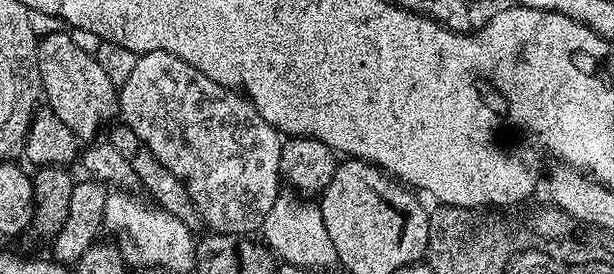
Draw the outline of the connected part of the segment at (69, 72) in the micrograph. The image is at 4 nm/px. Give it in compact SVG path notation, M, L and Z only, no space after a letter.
M54 30L46 35L43 33L38 39L36 60L40 68L44 102L53 114L60 116L63 124L72 128L79 140L94 140L99 137L98 129L105 122L119 117L116 82L97 62L99 59L86 51L81 41L74 42L73 33L62 30Z

